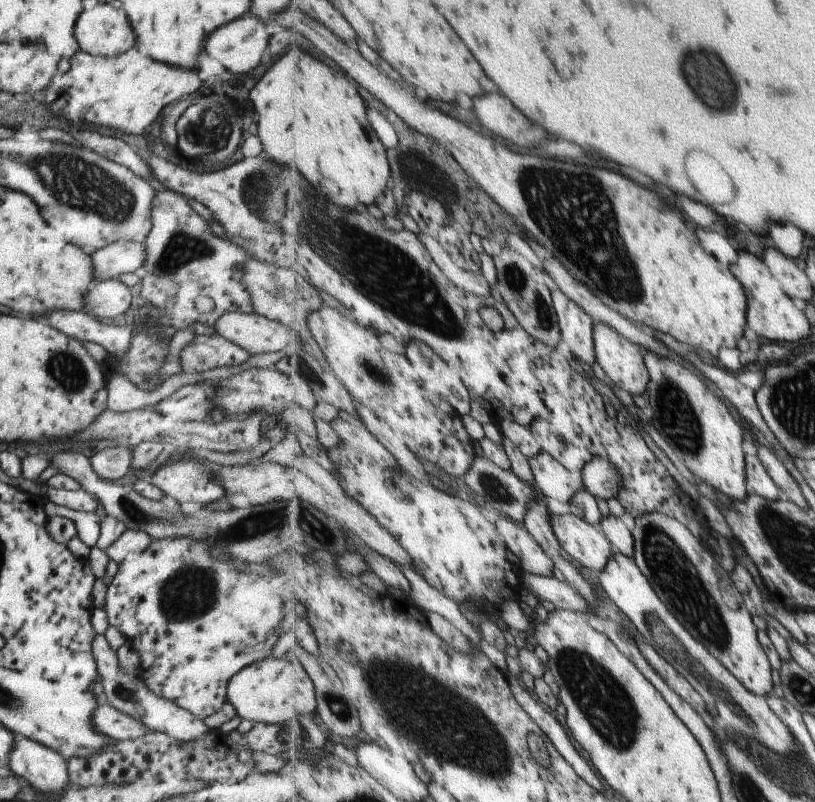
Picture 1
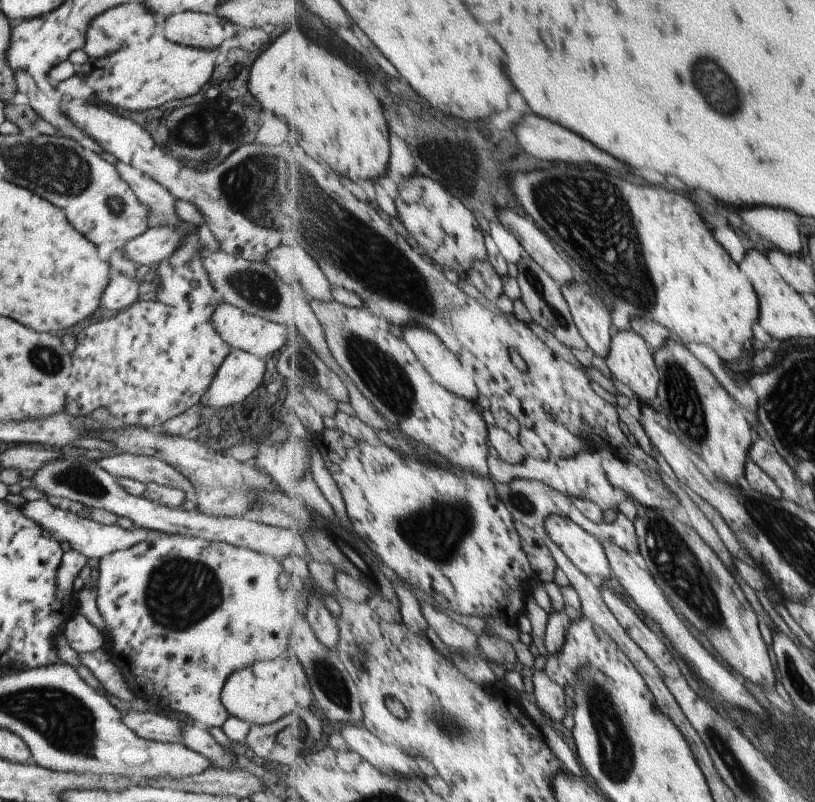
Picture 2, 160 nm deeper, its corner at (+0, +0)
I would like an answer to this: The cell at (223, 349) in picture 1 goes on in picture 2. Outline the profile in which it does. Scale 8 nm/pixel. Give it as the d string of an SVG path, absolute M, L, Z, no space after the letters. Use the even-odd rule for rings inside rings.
M140 297L109 318L85 326L74 336L76 346L71 352L69 364L73 368L71 378L79 382L81 392L69 392L65 396L63 408L67 415L89 415L101 406L116 423L156 430L165 420L197 405L211 384L221 361L231 349L215 332L209 318L209 307L205 304L189 304L187 310L177 310L157 302L156 299L154 302L152 297Z

